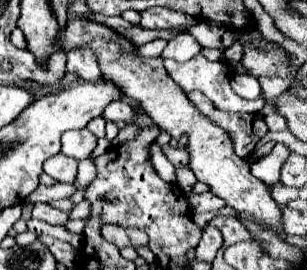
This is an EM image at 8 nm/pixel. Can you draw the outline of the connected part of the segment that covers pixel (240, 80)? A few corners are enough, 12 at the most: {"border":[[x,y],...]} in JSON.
{"border":[[233,75],[231,87],[245,99],[263,95],[251,75]]}

